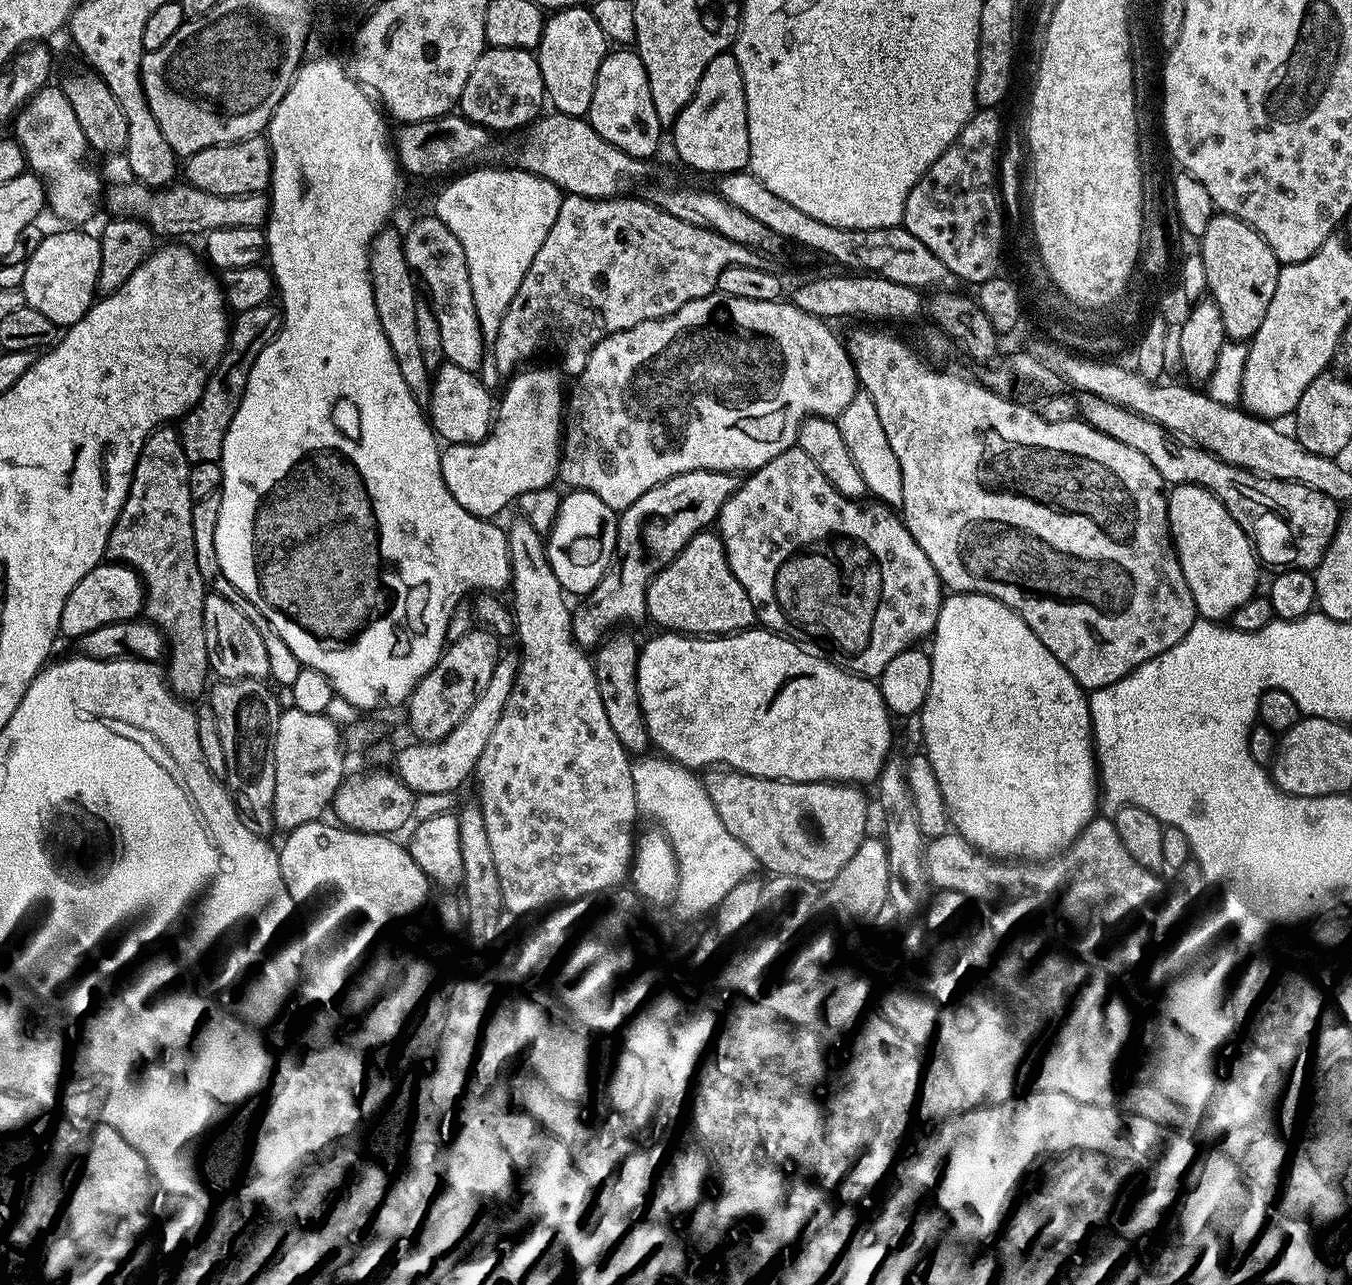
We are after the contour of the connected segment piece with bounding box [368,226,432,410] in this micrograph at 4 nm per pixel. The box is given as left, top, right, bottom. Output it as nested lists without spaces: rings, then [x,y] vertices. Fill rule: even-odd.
[[[392,226],[384,227],[372,241],[368,261],[374,306],[378,306],[378,322],[382,322],[382,334],[386,334],[386,342],[390,342],[394,362],[398,362],[398,370],[402,370],[402,379],[406,381],[410,394],[414,394],[414,402],[426,410],[432,397],[432,376],[426,370],[426,361],[422,359],[422,350],[418,346],[418,325],[414,315],[418,303],[418,284],[412,267],[406,262],[403,235],[399,231],[396,233]]]

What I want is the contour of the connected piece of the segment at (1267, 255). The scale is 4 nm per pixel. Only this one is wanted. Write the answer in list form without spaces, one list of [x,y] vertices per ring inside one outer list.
[[[1223,214],[1213,215],[1198,244],[1198,254],[1206,268],[1206,292],[1218,310],[1222,310],[1225,337],[1232,342],[1251,341],[1258,326],[1262,326],[1262,318],[1266,318],[1270,298],[1274,298],[1274,286],[1278,286],[1282,267],[1280,260],[1250,225]]]

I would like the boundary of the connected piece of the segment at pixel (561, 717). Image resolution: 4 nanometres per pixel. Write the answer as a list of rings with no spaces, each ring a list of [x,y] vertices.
[[[516,518],[512,525],[507,525],[508,553],[512,567],[512,583],[510,585],[510,607],[516,617],[515,639],[520,640],[520,648],[524,656],[519,657],[520,668],[516,672],[514,690],[510,690],[510,698],[506,698],[506,706],[502,710],[502,718],[498,718],[498,726],[494,726],[494,734],[490,734],[490,742],[486,742],[486,750],[482,750],[482,758],[478,758],[474,773],[476,792],[480,795],[478,806],[482,810],[482,818],[488,834],[488,845],[494,862],[494,870],[498,870],[498,883],[501,884],[503,907],[508,908],[516,916],[524,916],[527,912],[540,912],[553,906],[567,904],[570,900],[582,900],[595,897],[597,894],[615,890],[629,879],[632,861],[636,855],[636,795],[632,781],[632,760],[625,752],[622,742],[618,742],[618,734],[614,734],[614,726],[610,726],[606,718],[606,710],[602,706],[602,697],[598,694],[598,682],[594,678],[594,670],[589,653],[577,644],[572,637],[572,612],[564,599],[564,587],[554,578],[554,570],[548,561],[548,549],[545,537],[530,522]]]

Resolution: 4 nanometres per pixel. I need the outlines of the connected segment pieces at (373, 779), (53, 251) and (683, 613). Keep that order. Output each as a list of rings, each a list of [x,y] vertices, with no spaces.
[[[395,771],[356,772],[345,778],[332,800],[331,811],[343,827],[354,832],[373,832],[379,836],[396,834],[399,828],[409,827],[408,819],[416,808],[417,793],[402,782]]]
[[[64,230],[41,235],[38,250],[30,254],[26,278],[22,285],[22,300],[27,307],[46,314],[57,326],[71,326],[88,313],[97,299],[96,283],[100,265],[100,241],[88,230]]]
[[[715,531],[699,532],[662,571],[648,581],[647,619],[664,630],[681,634],[731,634],[745,631],[757,623],[756,611],[734,578],[726,550]]]

